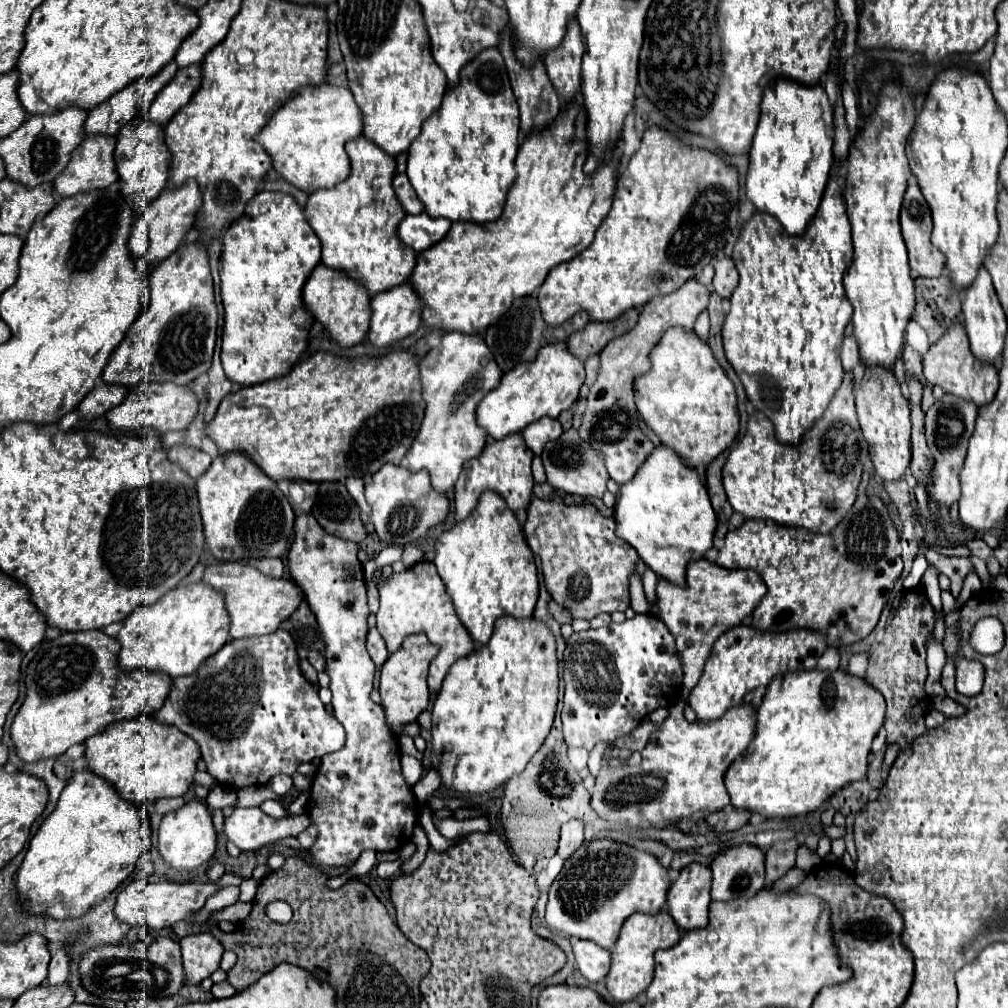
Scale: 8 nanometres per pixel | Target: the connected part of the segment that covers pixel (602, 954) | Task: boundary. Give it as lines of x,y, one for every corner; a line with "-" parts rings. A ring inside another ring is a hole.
575,941
573,943
573,955
575,955
575,965
581,971
581,975
595,983
605,979
607,969
611,965
611,953
603,947
597,947
593,941

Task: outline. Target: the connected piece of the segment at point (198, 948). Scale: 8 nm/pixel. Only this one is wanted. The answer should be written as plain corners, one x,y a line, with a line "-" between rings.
211,933
187,935
179,941
179,945
183,957
185,983
199,985
203,979
211,977
211,973
219,969
223,947

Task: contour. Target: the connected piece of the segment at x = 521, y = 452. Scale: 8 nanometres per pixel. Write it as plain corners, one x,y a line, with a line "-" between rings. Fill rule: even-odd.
521,433
509,435
507,439
501,439
501,441
491,441
481,451
479,457
463,465
463,471
455,485
455,519
457,521
467,519
471,511
477,507
477,501
485,491
495,491
497,495
501,495
513,513
517,513
519,509
527,509
533,497
533,485
535,485
531,477
531,459
533,459
533,453
525,447

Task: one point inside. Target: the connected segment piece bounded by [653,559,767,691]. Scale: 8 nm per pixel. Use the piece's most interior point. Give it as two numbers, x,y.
713,599

